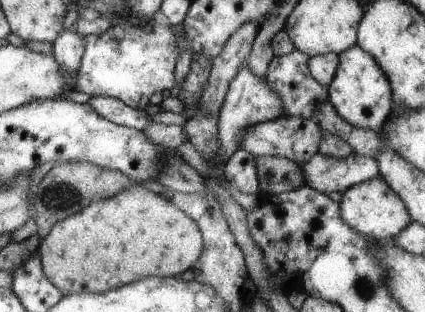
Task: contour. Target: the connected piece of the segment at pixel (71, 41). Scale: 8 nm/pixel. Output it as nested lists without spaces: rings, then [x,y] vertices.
[[[76,24],[72,29],[62,30],[58,34],[58,38],[52,42],[52,56],[66,76],[77,78],[84,55],[84,36],[78,34],[75,28]]]

